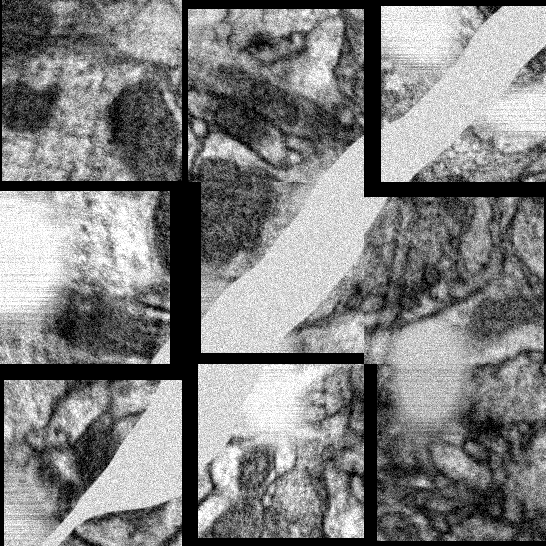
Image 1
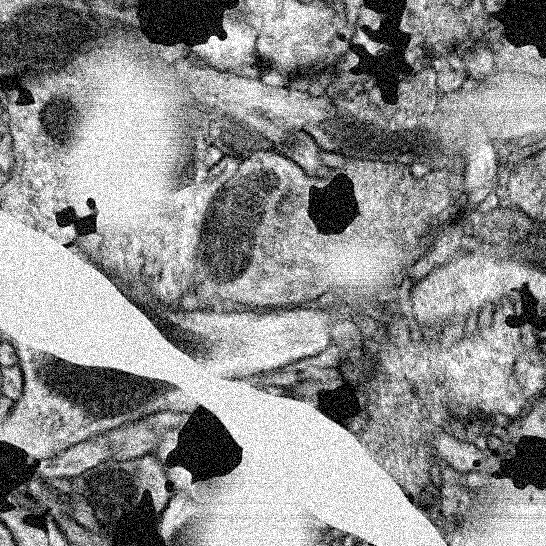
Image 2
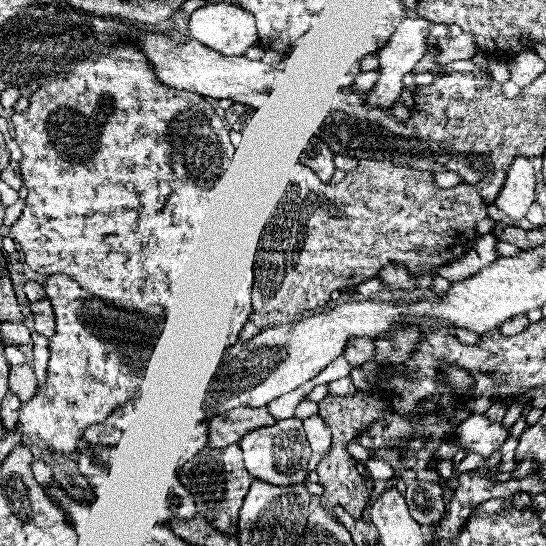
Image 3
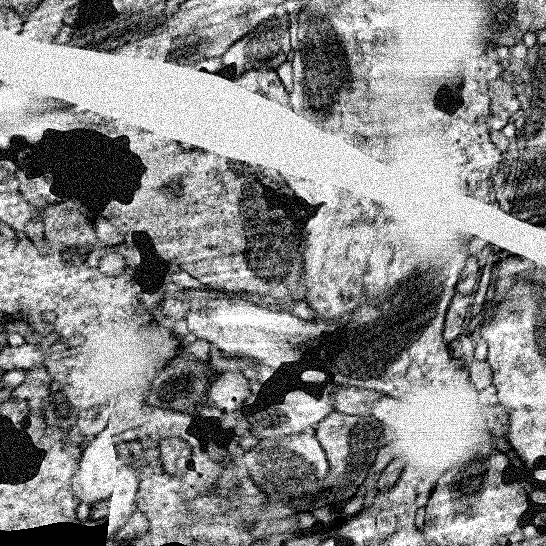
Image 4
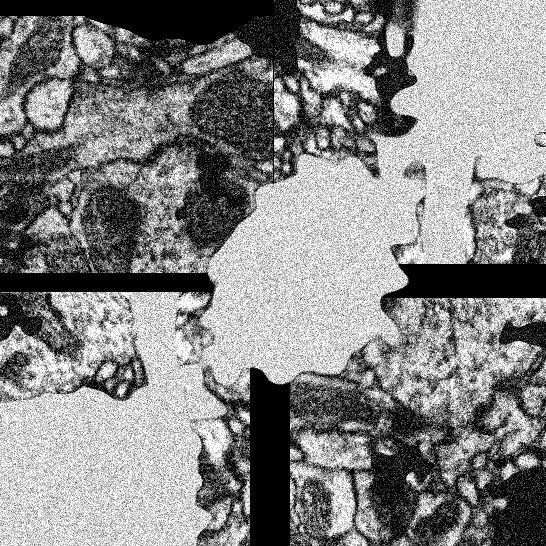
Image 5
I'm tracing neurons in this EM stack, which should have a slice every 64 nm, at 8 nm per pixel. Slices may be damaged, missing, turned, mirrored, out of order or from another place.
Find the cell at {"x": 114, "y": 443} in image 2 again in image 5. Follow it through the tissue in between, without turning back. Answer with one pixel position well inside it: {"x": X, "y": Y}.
{"x": 354, "y": 452}

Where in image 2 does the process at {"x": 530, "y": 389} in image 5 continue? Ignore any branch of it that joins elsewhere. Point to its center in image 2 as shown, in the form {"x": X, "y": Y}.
{"x": 13, "y": 381}

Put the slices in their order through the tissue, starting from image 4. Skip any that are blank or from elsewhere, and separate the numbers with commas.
4, 2, 3, 1, 5

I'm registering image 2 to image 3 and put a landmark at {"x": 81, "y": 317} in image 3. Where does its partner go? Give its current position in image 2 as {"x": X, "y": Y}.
{"x": 51, "y": 379}

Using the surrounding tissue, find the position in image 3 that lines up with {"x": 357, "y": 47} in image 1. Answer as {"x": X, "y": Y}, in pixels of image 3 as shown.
{"x": 437, "y": 52}

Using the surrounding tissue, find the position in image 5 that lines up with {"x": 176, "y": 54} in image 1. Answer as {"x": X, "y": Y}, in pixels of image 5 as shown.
{"x": 68, "y": 156}

